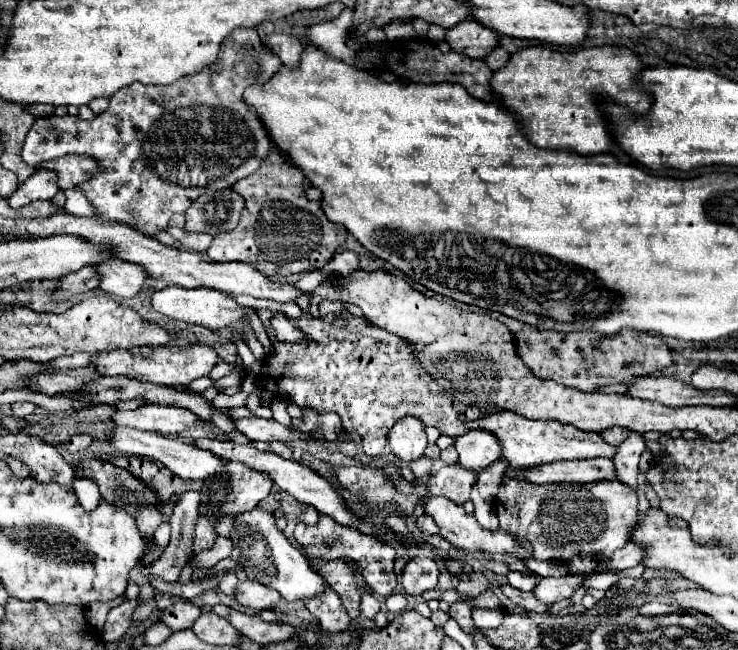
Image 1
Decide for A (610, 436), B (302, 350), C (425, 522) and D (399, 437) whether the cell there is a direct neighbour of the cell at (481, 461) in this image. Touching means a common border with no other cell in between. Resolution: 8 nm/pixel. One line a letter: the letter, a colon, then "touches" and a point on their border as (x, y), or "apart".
A: apart
B: touches (461, 435)
C: apart
D: apart

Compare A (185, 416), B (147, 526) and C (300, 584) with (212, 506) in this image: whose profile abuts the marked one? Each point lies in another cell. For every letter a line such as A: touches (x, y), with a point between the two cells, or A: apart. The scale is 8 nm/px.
A: apart
B: apart
C: touches (244, 511)

